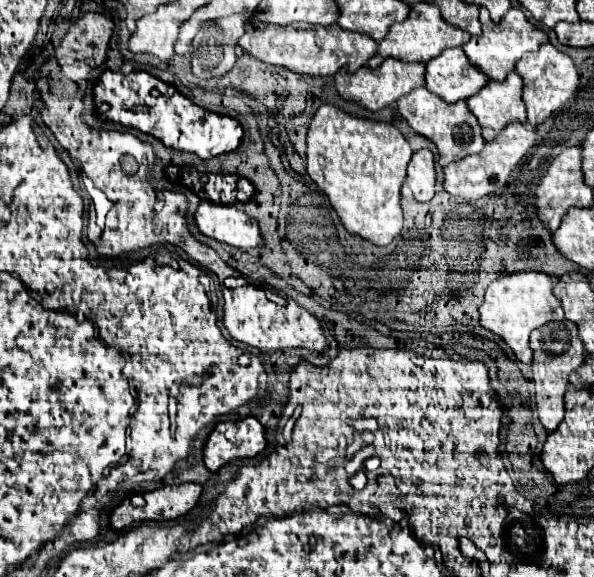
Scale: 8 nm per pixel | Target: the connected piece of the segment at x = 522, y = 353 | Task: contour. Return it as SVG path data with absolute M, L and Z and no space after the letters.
M545 272L509 274L505 278L491 282L491 286L485 292L485 300L479 308L481 326L501 336L513 348L515 356L525 364L531 364L533 360L533 350L529 348L529 334L535 328L545 326L545 322L563 320L561 300L557 300L553 294L555 282L557 278Z

